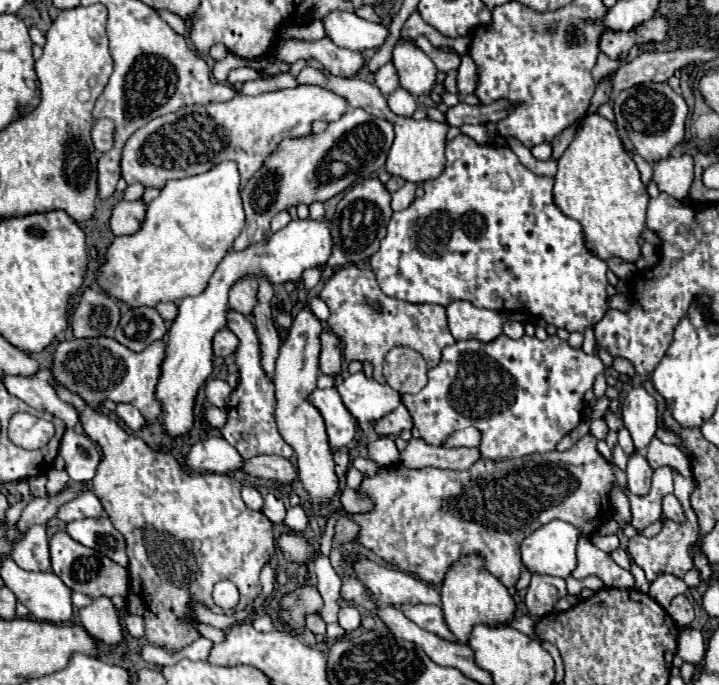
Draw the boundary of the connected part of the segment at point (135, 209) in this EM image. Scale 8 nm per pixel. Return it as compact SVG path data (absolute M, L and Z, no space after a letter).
M142 199L120 201L112 211L112 219L110 219L112 233L116 237L134 235L142 227L144 217L146 217L146 203Z

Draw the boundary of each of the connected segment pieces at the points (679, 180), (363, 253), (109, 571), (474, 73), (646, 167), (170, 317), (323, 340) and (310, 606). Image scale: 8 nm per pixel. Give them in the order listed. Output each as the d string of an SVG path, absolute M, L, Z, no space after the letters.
M684 153L678 157L662 159L654 165L654 181L662 193L684 199L694 181L694 159Z
M376 177L364 179L356 183L354 187L350 187L344 193L344 197L338 201L336 213L332 217L332 225L330 225L332 255L328 263L332 267L336 265L344 267L350 263L360 263L364 259L370 259L380 249L380 241L386 235L386 227L388 227L392 213L394 211L390 209L390 193Z
M60 531L50 539L50 557L52 557L52 571L64 581L64 585L68 585L72 591L84 593L92 599L98 597L126 597L128 593L128 571L114 563L108 557L102 557L96 549L84 547L78 541L74 541L68 533Z
M464 55L462 65L458 69L458 93L460 95L474 93L476 85L478 85L478 65L470 55Z
M632 155L632 159L634 159L634 163L636 163L636 167L638 167L640 175L642 175L642 181L648 183L652 179L652 165L648 161L644 161L640 155Z
M158 303L158 305L156 305L156 309L158 309L158 313L164 317L164 321L172 323L172 321L176 319L176 313L178 313L176 303Z
M324 331L320 333L320 345L322 345L320 371L324 375L338 375L342 369L342 349L338 337L330 331Z
M304 585L300 589L296 589L294 593L286 595L280 603L282 611L284 611L284 621L288 621L288 625L300 633L304 627L304 617L308 613L318 613L322 609L322 597L316 591L316 587L312 585Z

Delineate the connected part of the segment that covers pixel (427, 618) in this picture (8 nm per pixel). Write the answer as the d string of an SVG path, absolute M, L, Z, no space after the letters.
M402 605L400 609L418 627L422 627L422 629L438 635L444 641L458 643L458 639L454 637L454 633L448 629L448 625L444 621L444 613L442 613L440 607L436 607L436 605Z

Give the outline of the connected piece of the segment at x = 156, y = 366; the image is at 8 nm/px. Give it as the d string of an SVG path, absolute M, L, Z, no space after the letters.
M112 337L70 339L58 345L52 373L54 381L60 381L60 385L72 389L72 393L78 393L92 407L102 405L104 399L112 399L114 403L130 403L146 421L154 421L162 415L162 403L156 399L156 383L162 375L164 357L164 341L154 341L144 351L134 353Z

